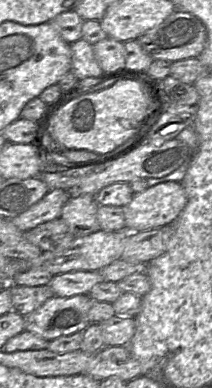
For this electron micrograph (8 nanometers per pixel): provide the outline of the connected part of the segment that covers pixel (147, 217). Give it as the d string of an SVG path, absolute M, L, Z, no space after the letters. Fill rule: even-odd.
M164 182L145 191L134 193L124 207L126 230L140 232L172 223L187 203L186 192L180 182Z

